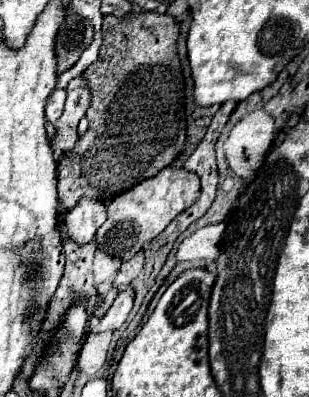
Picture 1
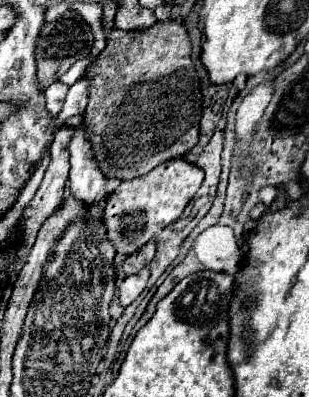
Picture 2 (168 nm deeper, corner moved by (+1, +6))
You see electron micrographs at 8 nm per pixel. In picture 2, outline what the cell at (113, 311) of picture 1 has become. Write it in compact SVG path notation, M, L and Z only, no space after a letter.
M142 268L138 274L132 274L128 276L122 286L120 286L120 292L118 292L118 298L122 302L122 306L130 306L140 294L142 290L146 288L146 282L148 282L148 276L150 276L150 268Z

